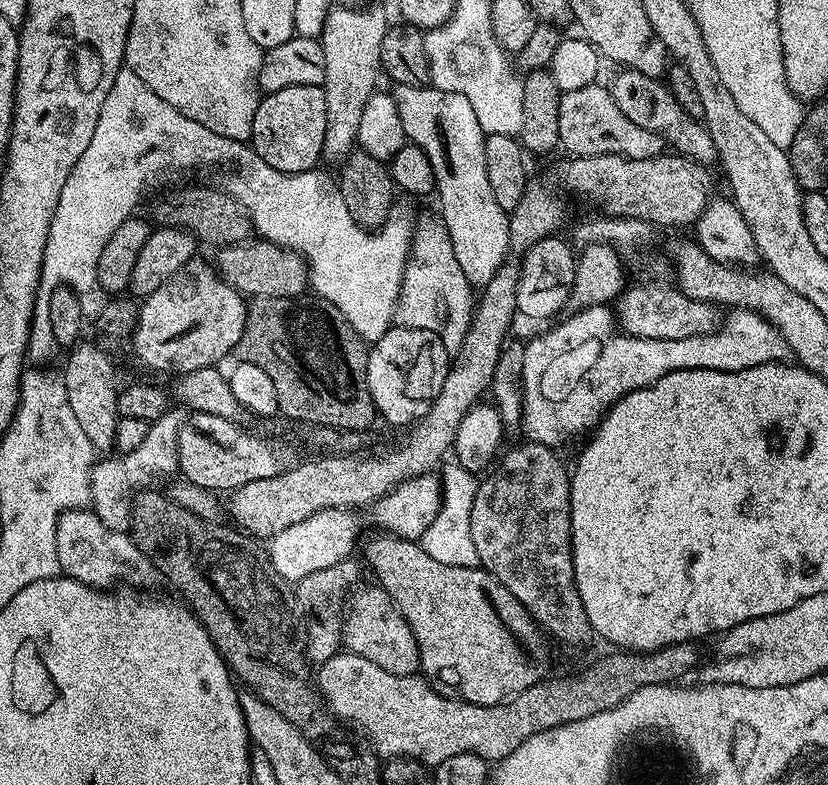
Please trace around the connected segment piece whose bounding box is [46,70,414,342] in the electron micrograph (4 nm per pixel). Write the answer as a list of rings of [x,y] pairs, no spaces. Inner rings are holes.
[[[121,70],[114,78],[114,86],[110,86],[110,94],[106,94],[106,102],[102,102],[98,126],[94,126],[94,138],[90,138],[90,146],[82,150],[82,158],[74,162],[68,184],[62,186],[62,198],[58,198],[54,227],[48,236],[47,283],[49,280],[49,285],[77,290],[93,287],[96,284],[98,257],[102,255],[102,246],[110,242],[110,234],[118,230],[120,223],[135,213],[132,211],[151,176],[156,176],[159,172],[180,172],[183,168],[216,168],[219,164],[229,164],[232,167],[226,191],[248,213],[253,229],[272,244],[298,252],[304,257],[311,291],[313,288],[320,295],[317,297],[334,305],[344,315],[346,322],[350,322],[361,340],[375,342],[383,338],[394,324],[404,267],[408,261],[408,252],[412,249],[414,219],[412,220],[411,214],[396,206],[375,231],[363,228],[350,214],[339,191],[333,185],[332,188],[328,185],[327,178],[320,170],[274,170],[245,141],[214,134],[214,130],[206,130],[202,122],[186,118],[186,114],[182,114],[182,110],[174,110],[170,102],[162,102],[162,98],[158,98],[158,94],[154,94],[154,90],[150,90],[150,86],[146,86],[146,82],[138,78],[138,74],[127,70]]]

